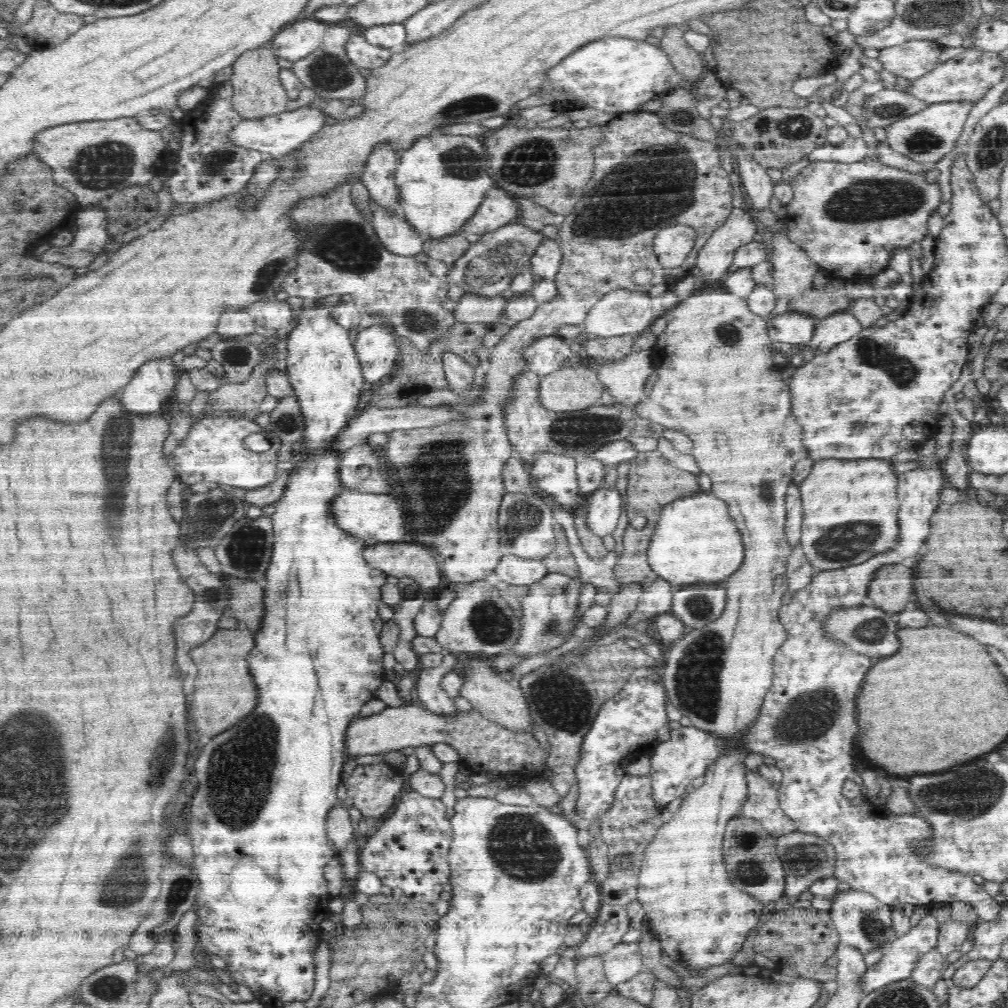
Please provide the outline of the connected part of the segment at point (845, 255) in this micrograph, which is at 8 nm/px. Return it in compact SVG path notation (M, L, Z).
M866 157L860 162L810 162L789 185L793 199L785 204L786 235L816 262L821 272L833 283L862 283L887 268L893 250L922 242L928 230L930 215L940 206L942 193L936 182L930 184L924 174L900 170Z

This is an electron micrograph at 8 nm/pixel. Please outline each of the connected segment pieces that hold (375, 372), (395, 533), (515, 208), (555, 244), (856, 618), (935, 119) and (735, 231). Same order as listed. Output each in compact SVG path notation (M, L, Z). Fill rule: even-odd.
M384 323L353 334L353 346L366 381L378 383L390 374L396 360L399 360L397 338L392 328Z
M342 490L331 502L331 513L335 516L337 525L346 532L366 540L368 544L374 542L400 542L406 536L406 518L404 508L398 500L386 494L372 494L356 492L356 490Z
M498 186L491 188L486 193L478 210L461 226L462 234L480 234L484 236L493 230L509 224L519 216L519 206L516 198Z
M544 239L531 256L530 267L532 274L537 278L553 279L560 270L563 252L560 250L559 241Z
M870 603L862 604L858 607L842 607L833 610L826 618L823 634L829 640L841 642L850 650L858 654L864 654L874 658L882 658L882 656L890 656L894 652L898 652L898 638L896 638L896 630L899 629L897 624L897 613L889 613Z
M954 101L928 105L924 110L911 114L886 126L887 141L890 149L903 154L916 162L937 163L956 148L956 142L962 134L966 118L974 106L973 102Z
M733 207L726 222L718 230L714 230L700 249L692 276L703 281L724 278L731 272L735 250L750 244L759 230L759 224L749 214L741 207Z

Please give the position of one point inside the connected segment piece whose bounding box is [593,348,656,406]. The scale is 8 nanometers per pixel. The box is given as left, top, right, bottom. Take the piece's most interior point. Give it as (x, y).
(625, 380)

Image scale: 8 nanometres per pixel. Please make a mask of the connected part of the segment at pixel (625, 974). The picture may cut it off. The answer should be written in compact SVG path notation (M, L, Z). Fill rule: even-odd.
M638 942L618 943L600 955L605 977L614 986L630 980L649 966L644 962Z

